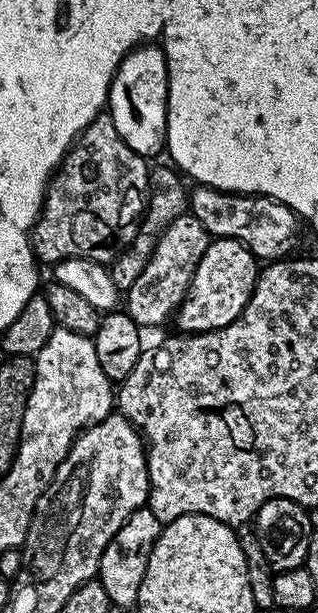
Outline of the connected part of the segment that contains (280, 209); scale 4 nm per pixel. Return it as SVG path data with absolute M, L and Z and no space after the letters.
M193 186L190 191L190 214L208 231L209 236L218 239L233 239L246 245L260 261L275 261L289 258L300 243L301 220L286 205L277 199L267 199L264 195L233 195L226 191L215 191L213 187Z

